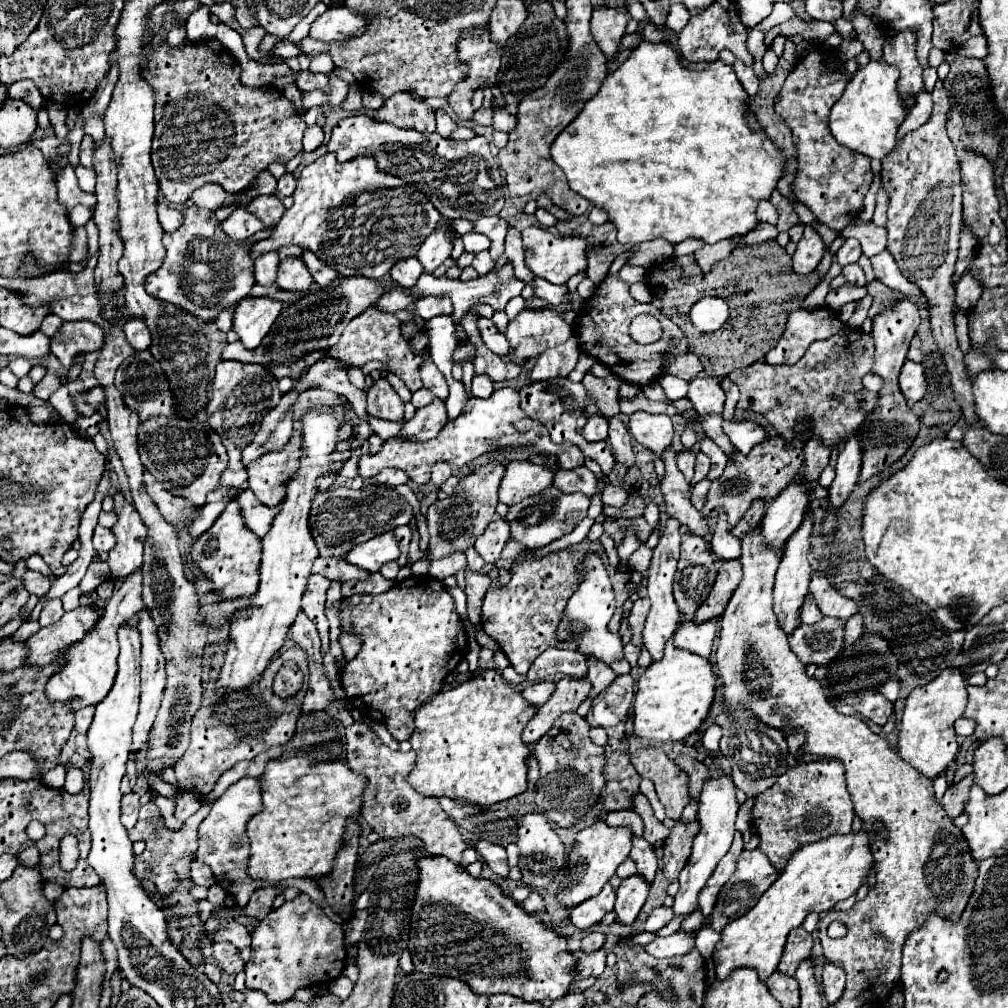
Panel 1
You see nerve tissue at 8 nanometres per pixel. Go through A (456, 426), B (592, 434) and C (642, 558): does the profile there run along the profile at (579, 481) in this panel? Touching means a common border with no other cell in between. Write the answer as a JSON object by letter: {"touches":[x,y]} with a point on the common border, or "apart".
{"A":{"touches":[573,468]},"B":"apart","C":"apart"}

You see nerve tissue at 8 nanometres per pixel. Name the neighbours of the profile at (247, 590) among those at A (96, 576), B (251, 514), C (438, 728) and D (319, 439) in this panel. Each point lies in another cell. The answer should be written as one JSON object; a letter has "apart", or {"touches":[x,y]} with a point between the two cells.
{"A":"apart","B":{"touches":[244,521]},"C":"apart","D":{"touches":[257,572]}}

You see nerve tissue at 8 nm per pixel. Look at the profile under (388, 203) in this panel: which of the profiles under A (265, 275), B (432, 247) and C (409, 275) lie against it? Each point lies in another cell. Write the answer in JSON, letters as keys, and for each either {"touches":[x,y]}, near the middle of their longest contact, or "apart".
{"A":{"touches":[265,254]},"B":{"touches":[424,239]},"C":{"touches":[398,261]}}

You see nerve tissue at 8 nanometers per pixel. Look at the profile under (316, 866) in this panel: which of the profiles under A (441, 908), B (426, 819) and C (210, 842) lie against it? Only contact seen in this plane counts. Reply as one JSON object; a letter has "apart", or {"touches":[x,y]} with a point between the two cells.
{"A":"apart","B":{"touches":[364,785]},"C":{"touches":[251,817]}}

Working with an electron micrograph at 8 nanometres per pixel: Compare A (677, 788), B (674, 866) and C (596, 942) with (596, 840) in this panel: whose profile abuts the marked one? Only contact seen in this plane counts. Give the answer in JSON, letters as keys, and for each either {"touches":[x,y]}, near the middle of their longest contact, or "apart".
{"A":"apart","B":"apart","C":"apart"}

